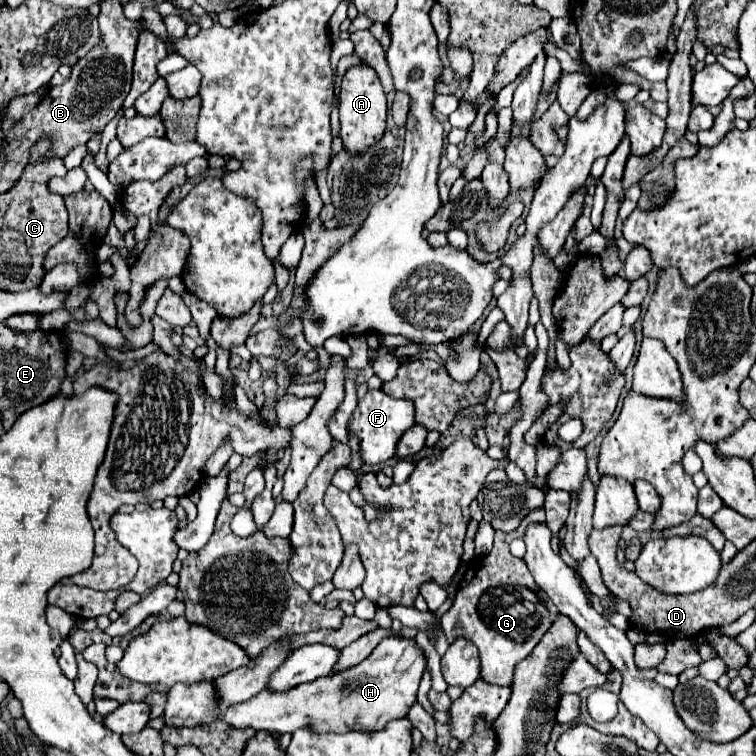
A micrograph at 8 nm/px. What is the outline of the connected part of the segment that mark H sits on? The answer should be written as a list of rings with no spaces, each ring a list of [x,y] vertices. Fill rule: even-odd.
[[[387,636],[377,644],[369,658],[359,662],[357,666],[341,672],[331,672],[323,678],[299,684],[285,692],[271,694],[269,690],[261,690],[247,704],[243,702],[229,706],[223,714],[223,720],[231,728],[253,728],[271,734],[293,734],[299,728],[311,728],[315,734],[325,734],[327,730],[375,732],[381,730],[387,722],[407,716],[409,708],[415,702],[425,666],[425,654],[415,646],[413,640]]]

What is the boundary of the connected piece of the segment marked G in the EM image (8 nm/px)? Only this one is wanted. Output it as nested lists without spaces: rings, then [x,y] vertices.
[[[541,507],[529,512],[513,532],[495,532],[493,550],[487,556],[477,556],[469,562],[467,572],[459,582],[453,606],[441,616],[441,626],[449,644],[457,638],[467,638],[477,646],[481,658],[481,678],[489,684],[511,686],[515,664],[531,654],[539,638],[559,616],[555,604],[547,598],[547,594],[543,594],[543,590],[539,590],[539,586],[535,586],[525,562],[509,554],[509,542],[513,538],[523,536],[531,523],[545,520],[545,509]]]

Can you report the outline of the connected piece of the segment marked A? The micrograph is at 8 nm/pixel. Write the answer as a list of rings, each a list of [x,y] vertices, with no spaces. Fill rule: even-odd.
[[[357,64],[347,70],[341,84],[341,104],[339,104],[339,122],[341,122],[341,140],[343,150],[351,156],[363,156],[373,144],[377,144],[387,128],[387,98],[379,76],[373,68]]]

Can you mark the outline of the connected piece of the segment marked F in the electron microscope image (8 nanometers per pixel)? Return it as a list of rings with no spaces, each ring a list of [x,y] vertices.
[[[367,390],[363,398],[357,400],[357,408],[351,414],[351,420],[347,424],[347,430],[359,438],[361,444],[361,460],[369,466],[387,462],[395,458],[395,446],[403,432],[415,424],[415,408],[407,400],[395,400],[381,390]]]

